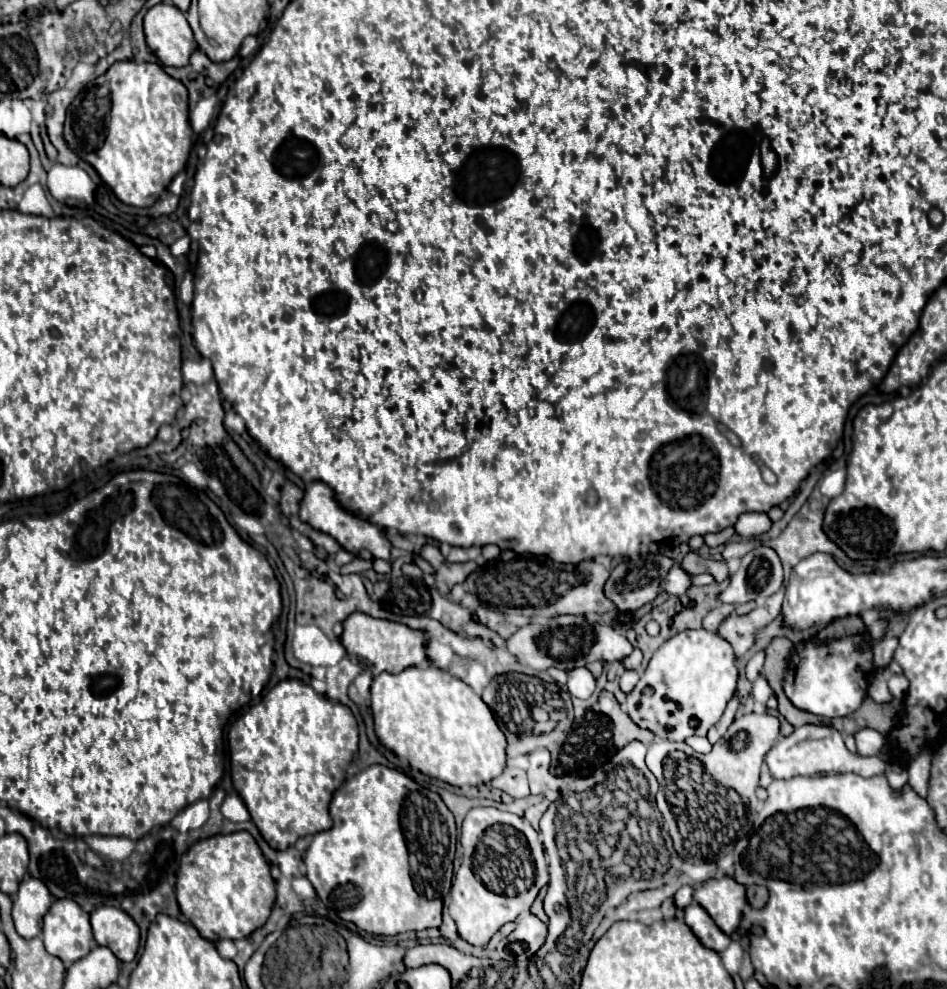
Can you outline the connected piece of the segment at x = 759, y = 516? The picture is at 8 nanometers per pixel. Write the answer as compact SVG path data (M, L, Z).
M742 513L734 525L736 533L742 537L758 537L770 529L772 521L766 513Z

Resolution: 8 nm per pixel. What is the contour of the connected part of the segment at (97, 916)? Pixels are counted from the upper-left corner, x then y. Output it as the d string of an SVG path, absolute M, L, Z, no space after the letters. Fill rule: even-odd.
M98 907L90 913L92 933L98 945L108 947L120 961L132 961L140 945L140 929L134 919L116 907Z

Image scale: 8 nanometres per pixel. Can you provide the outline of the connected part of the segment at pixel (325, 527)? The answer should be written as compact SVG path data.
M312 481L312 483L308 483L304 487L304 497L302 497L302 505L300 505L300 517L310 527L332 535L340 543L342 549L346 549L348 553L352 553L356 557L390 561L392 543L388 541L384 529L378 527L378 525L372 525L372 523L368 523L364 519L358 519L358 517L350 515L344 507L340 507L340 503L334 499L332 489L326 483L322 483L322 481Z

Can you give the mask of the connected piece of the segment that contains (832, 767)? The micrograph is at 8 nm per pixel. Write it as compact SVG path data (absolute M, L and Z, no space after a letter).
M802 725L792 735L780 737L776 745L766 753L766 765L774 779L792 779L796 775L830 775L830 773L858 773L862 777L874 777L884 771L884 763L878 757L858 757L844 745L842 735L834 727L826 725Z

